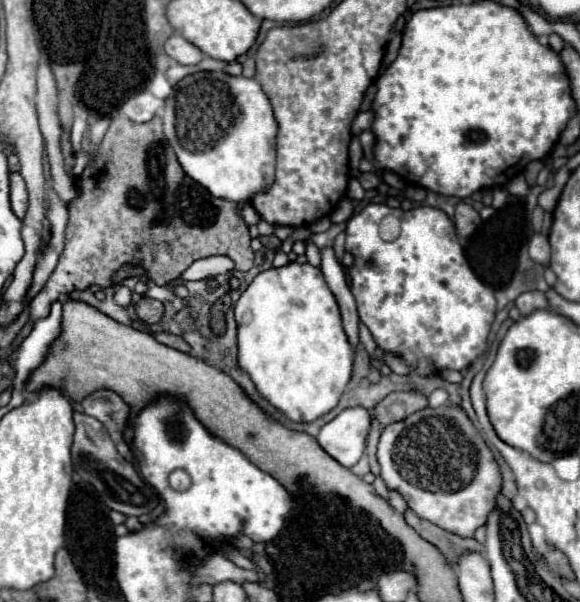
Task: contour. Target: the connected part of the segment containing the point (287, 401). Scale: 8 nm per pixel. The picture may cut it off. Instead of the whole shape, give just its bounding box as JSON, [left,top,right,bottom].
[234,262,354,422]

